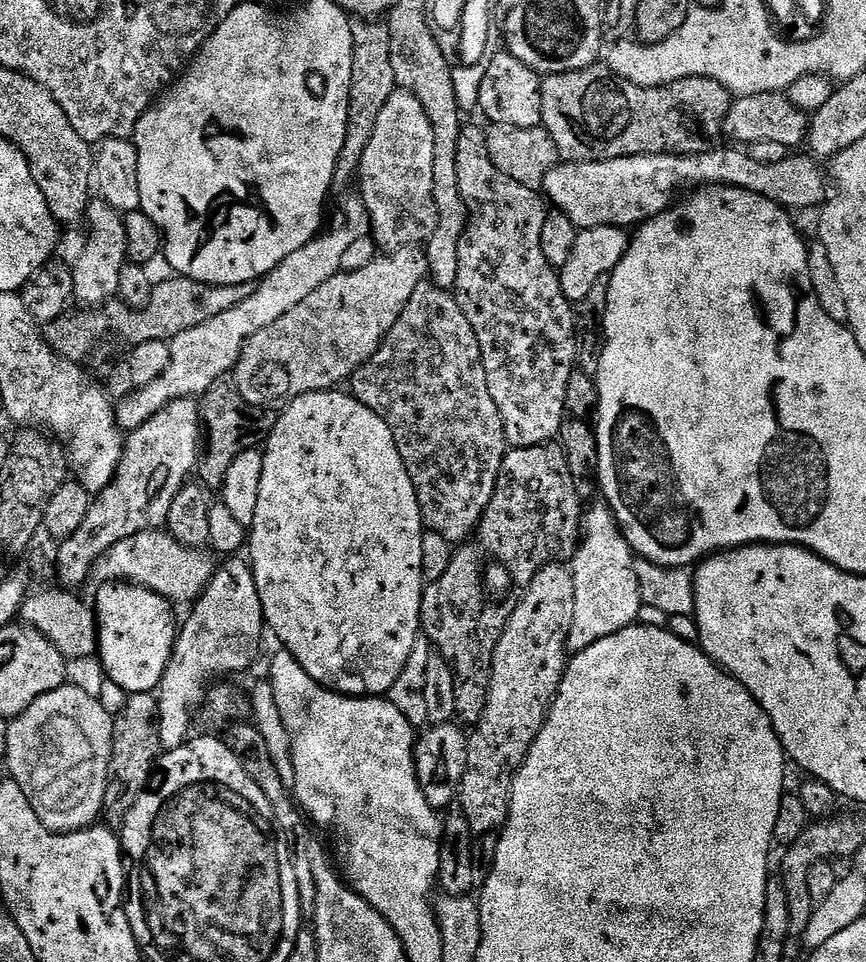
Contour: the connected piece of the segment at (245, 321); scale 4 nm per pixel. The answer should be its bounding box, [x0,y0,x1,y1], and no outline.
[115,203,370,433]

